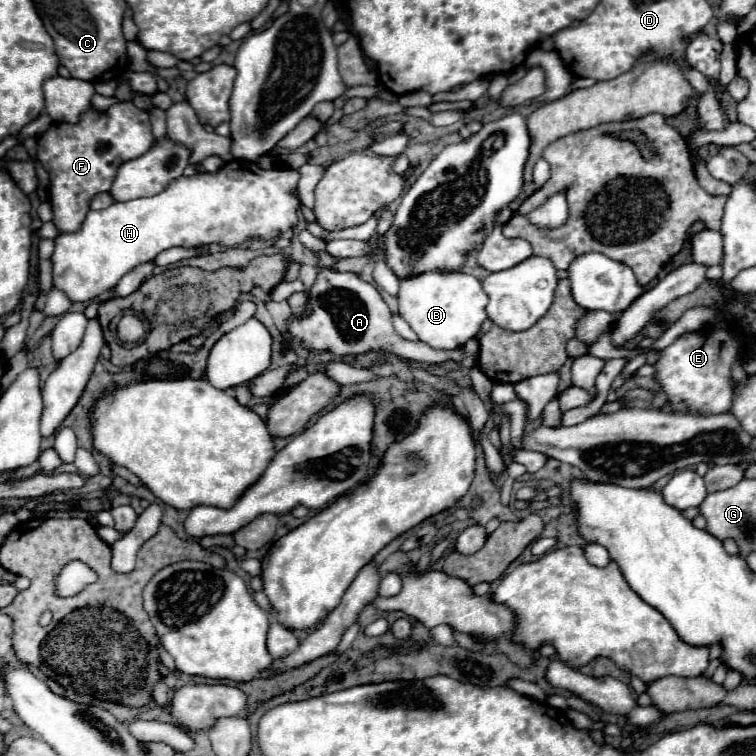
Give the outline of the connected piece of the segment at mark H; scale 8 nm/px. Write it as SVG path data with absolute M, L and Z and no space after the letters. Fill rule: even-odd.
M228 161L216 173L196 173L192 177L174 179L160 195L146 199L132 199L126 203L112 203L106 209L90 211L82 229L76 233L66 233L56 237L56 249L52 255L52 275L54 287L62 289L72 301L92 301L100 293L110 291L122 275L138 267L140 263L152 261L160 251L170 247L196 249L202 245L222 245L236 247L246 239L272 241L280 233L294 229L298 225L298 197L294 195L300 173L288 167L250 171L240 165L240 161Z

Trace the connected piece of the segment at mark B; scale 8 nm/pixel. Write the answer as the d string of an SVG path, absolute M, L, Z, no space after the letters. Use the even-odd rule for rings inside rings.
M424 271L422 275L408 275L398 281L400 317L416 331L420 341L432 349L460 349L468 339L476 337L482 323L488 319L488 295L482 291L482 283L474 275L464 271Z

